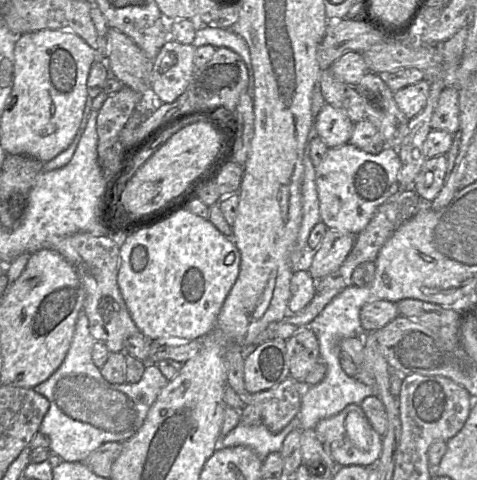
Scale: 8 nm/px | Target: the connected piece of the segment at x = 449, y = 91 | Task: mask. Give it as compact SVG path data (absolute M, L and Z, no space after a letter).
M446 87L439 95L430 121L433 130L454 134L459 126L459 93L455 88Z

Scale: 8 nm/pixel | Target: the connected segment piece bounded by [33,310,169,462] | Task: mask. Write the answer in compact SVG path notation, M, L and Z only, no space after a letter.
M82 310L65 359L47 380L33 388L49 402L39 432L50 438L52 454L66 462L84 462L102 444L124 442L131 438L142 426L150 407L169 381L156 364L148 363L137 383L109 383L92 360L94 342L88 318Z

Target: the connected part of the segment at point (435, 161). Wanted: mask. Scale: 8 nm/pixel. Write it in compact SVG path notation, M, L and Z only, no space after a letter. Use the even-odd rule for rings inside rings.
M447 156L428 158L414 181L414 190L421 199L433 201L440 192L447 170Z

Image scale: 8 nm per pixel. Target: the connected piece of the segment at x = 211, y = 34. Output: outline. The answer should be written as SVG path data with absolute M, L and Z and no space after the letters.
M214 24L199 25L192 42L195 48L203 45L212 45L217 48L229 48L240 55L246 64L248 70L248 88L250 96L253 99L254 93L254 72L252 68L250 52L246 41L230 29L223 29L214 26Z

